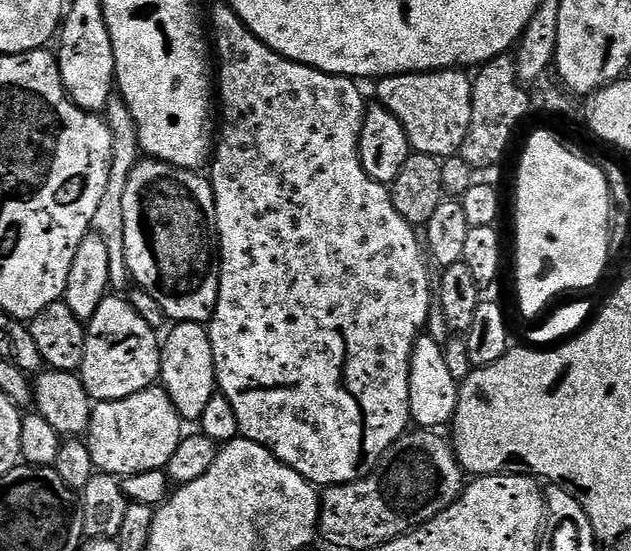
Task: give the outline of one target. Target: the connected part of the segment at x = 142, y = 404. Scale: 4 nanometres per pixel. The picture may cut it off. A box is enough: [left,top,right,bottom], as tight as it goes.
[84,384,184,480]

